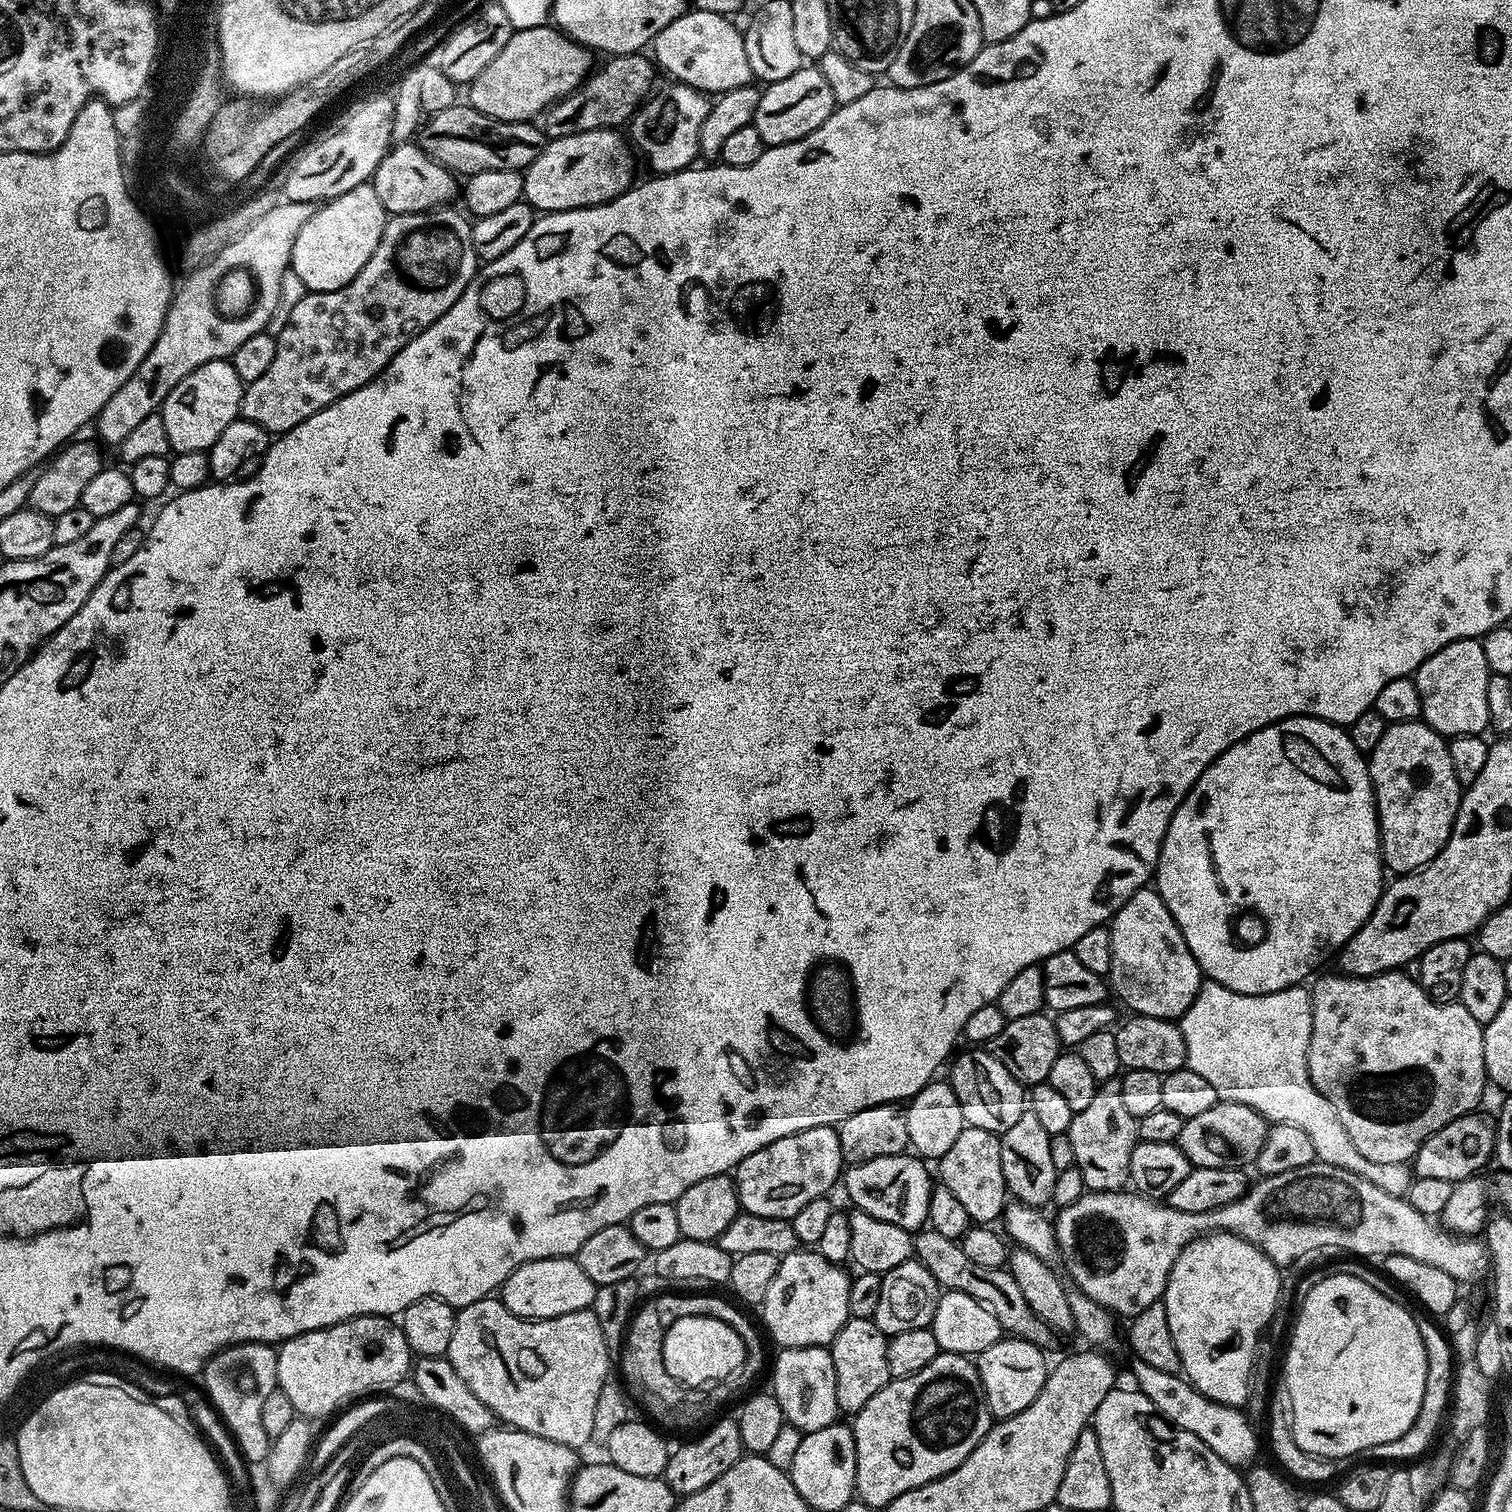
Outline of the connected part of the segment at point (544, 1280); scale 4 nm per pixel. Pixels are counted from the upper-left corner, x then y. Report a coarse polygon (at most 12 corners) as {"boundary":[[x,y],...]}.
{"boundary":[[575,1258],[531,1260],[500,1285],[506,1310],[549,1320],[591,1308]]}

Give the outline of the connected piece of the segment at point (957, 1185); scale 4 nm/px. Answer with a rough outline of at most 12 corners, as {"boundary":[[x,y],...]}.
{"boundary":[[965,1126],[939,1183],[973,1225],[1003,1217],[1010,1193],[997,1133]]}

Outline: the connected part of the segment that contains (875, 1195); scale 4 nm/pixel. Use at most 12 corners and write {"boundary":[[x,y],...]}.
{"boundary":[[915,1154],[843,1173],[853,1209],[910,1233],[928,1221],[934,1176]]}

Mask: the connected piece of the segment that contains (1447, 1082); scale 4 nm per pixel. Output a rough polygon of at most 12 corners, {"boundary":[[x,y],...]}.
{"boundary":[[1324,976],[1308,1069],[1370,1162],[1477,1107],[1484,1025]]}

